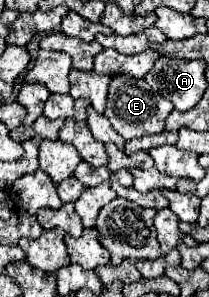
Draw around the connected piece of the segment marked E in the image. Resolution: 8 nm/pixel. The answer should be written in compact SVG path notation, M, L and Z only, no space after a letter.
M117 75L111 79L109 95L107 95L107 109L105 117L111 121L113 129L123 139L139 139L145 135L161 133L165 127L165 117L173 111L173 103L169 99L159 97L153 93L145 79L133 79L129 75Z

